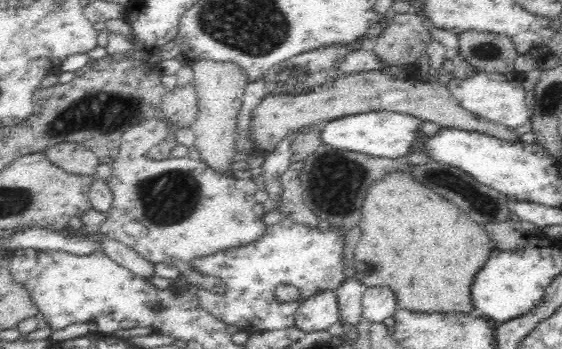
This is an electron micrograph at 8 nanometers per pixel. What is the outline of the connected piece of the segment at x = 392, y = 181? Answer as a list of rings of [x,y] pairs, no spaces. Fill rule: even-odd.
[[[409,170],[390,172],[370,188],[363,202],[362,220],[359,223],[362,236],[356,244],[350,265],[355,270],[354,277],[367,287],[379,285],[390,288],[396,294],[397,306],[412,312],[479,314],[472,303],[471,289],[476,274],[484,268],[495,250],[485,228],[468,219],[456,204],[444,200],[430,187],[420,184]]]

